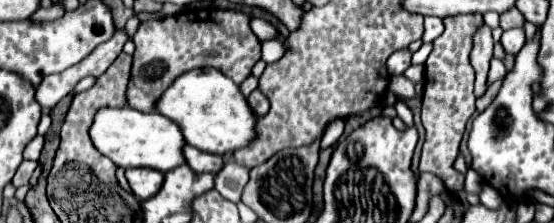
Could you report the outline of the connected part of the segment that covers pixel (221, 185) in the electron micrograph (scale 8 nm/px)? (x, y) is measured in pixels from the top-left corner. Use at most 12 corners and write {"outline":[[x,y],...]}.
{"outline":[[229,161],[215,177],[221,197],[239,203],[249,169]]}

